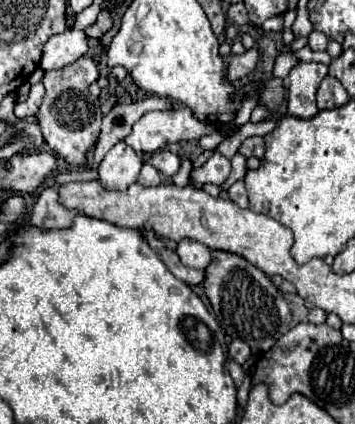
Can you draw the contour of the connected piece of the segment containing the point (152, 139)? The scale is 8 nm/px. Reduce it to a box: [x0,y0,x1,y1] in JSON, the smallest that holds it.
[123,107,215,153]

